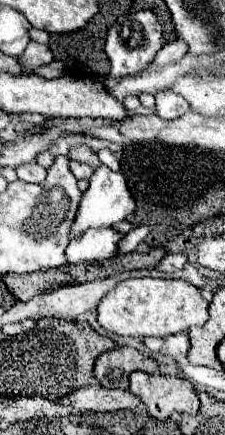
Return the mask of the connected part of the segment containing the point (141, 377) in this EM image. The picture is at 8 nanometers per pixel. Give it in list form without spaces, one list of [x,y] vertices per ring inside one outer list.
[[[134,371],[130,375],[130,389],[140,397],[148,413],[156,419],[168,419],[172,411],[198,413],[200,409],[194,385],[182,377],[164,377]]]

